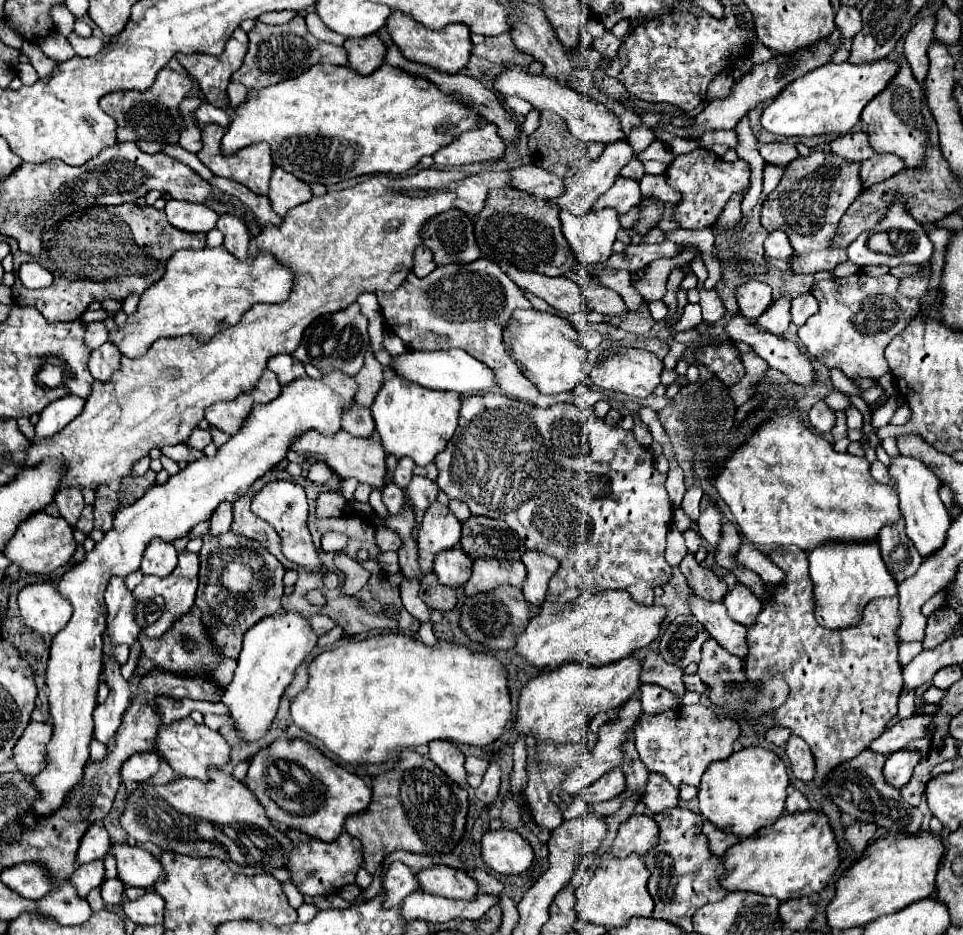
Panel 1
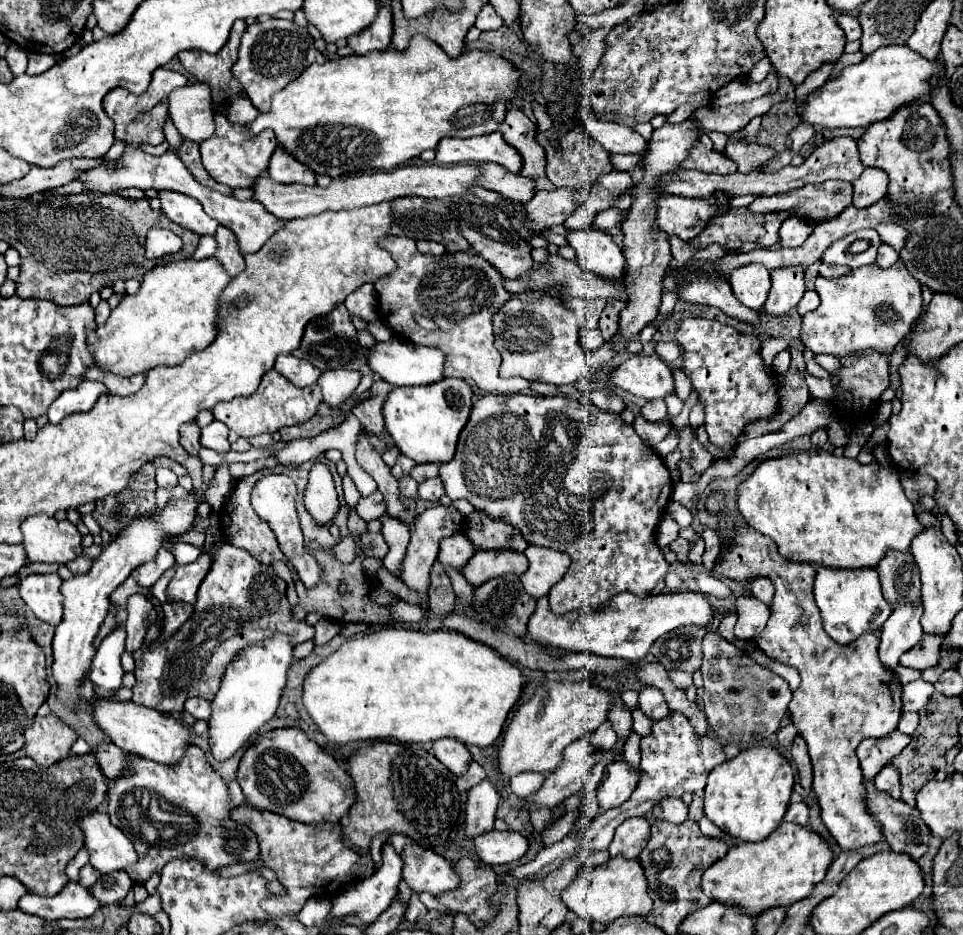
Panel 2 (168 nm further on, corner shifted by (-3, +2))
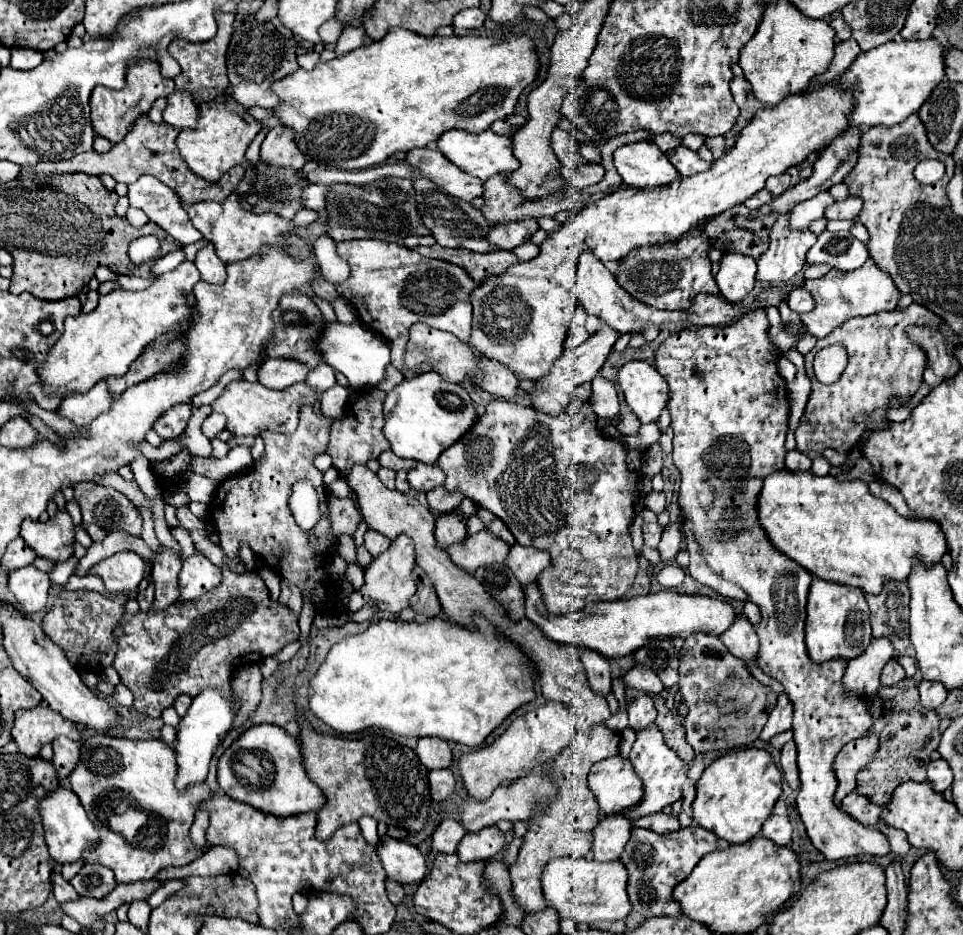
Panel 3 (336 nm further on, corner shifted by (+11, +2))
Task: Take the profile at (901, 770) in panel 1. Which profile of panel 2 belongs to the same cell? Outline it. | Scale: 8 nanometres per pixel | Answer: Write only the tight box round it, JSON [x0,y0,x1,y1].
[874,764,902,798]

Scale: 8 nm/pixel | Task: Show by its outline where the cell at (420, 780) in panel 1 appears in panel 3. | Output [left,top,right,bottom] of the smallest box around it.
[298,712,430,840]

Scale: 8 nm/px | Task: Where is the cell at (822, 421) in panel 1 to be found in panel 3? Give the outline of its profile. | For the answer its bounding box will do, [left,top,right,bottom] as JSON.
[786,450,812,472]

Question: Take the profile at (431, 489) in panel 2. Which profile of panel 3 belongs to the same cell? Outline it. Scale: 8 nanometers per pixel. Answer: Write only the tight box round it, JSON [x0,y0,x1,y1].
[408,464,446,492]

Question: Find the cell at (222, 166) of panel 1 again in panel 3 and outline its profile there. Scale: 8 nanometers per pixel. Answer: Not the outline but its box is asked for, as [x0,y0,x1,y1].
[176,94,262,180]

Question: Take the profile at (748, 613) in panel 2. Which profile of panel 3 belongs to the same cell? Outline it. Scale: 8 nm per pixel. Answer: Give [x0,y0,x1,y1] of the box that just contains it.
[720,616,760,664]

